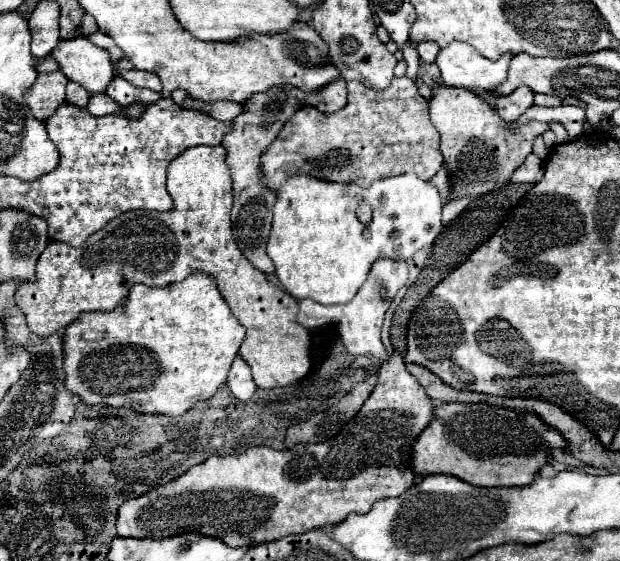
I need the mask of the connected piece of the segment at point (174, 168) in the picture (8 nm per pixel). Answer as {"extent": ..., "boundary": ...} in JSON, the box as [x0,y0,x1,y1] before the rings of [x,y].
{"extent":[16,145,312,389],"boundary":[[[198,145],[188,147],[178,157],[168,163],[168,193],[174,201],[174,207],[168,211],[128,211],[104,231],[96,231],[84,247],[68,247],[60,241],[50,241],[44,253],[36,263],[36,281],[20,281],[16,289],[16,303],[24,311],[28,319],[28,327],[40,335],[48,337],[78,319],[82,311],[112,311],[118,303],[124,301],[128,289],[134,283],[144,285],[170,285],[182,281],[190,273],[206,271],[216,277],[218,291],[226,299],[228,307],[232,309],[234,317],[240,325],[246,327],[246,337],[240,347],[240,357],[250,365],[254,383],[262,389],[276,389],[286,387],[290,383],[300,381],[308,375],[312,361],[310,361],[310,331],[296,323],[298,301],[292,299],[286,291],[278,285],[270,283],[268,277],[258,271],[238,249],[232,237],[232,223],[230,223],[230,209],[232,209],[232,177],[226,163],[226,151],[222,145]]]}

